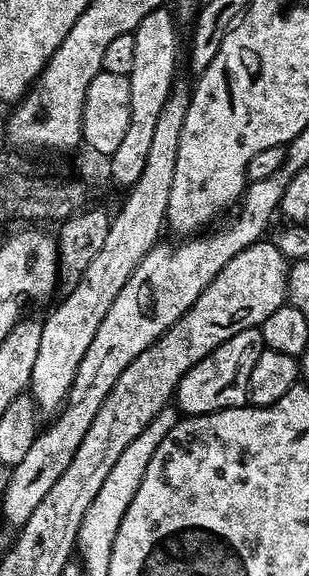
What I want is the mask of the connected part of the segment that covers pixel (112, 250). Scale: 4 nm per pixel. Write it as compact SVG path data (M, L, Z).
M183 80L176 81L171 88L169 100L165 100L165 108L161 108L161 117L158 118L153 131L153 141L149 156L145 159L141 180L129 187L123 207L117 212L114 211L104 246L89 263L89 268L85 268L85 276L77 280L77 288L73 288L73 292L63 294L55 306L55 311L48 318L42 319L41 344L37 351L37 360L33 364L29 387L29 393L34 398L40 415L54 416L59 413L67 400L73 376L77 376L81 356L85 356L97 328L101 328L105 312L109 312L113 300L117 300L117 292L125 288L125 280L133 276L137 264L141 264L144 256L160 241L159 233L165 230L167 220L169 191L173 189L173 172L177 168L181 128L185 128L185 112L189 112L190 103L189 86L186 86Z

